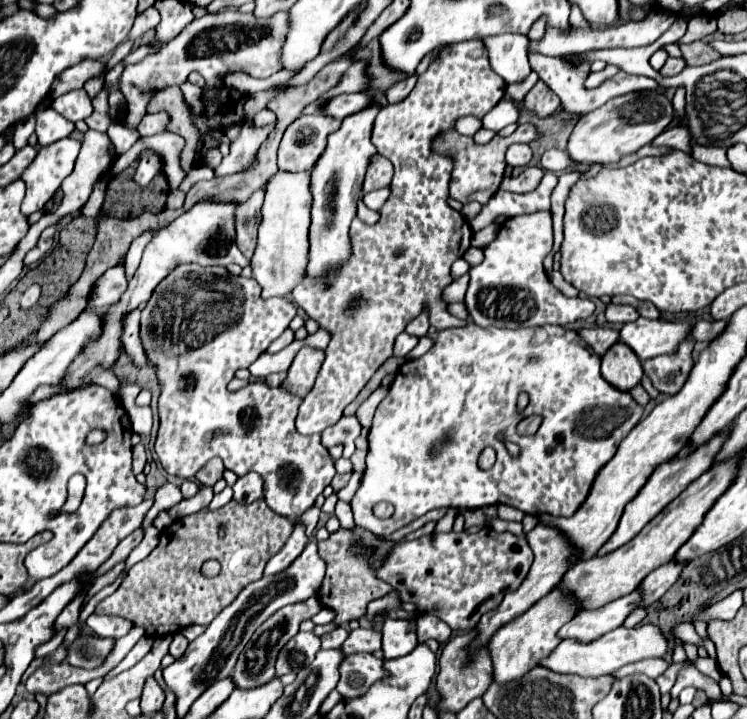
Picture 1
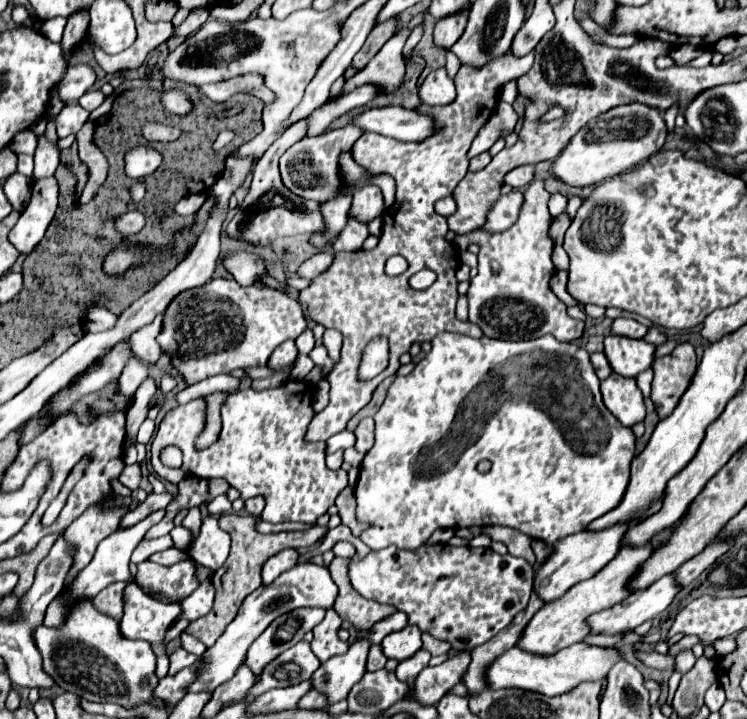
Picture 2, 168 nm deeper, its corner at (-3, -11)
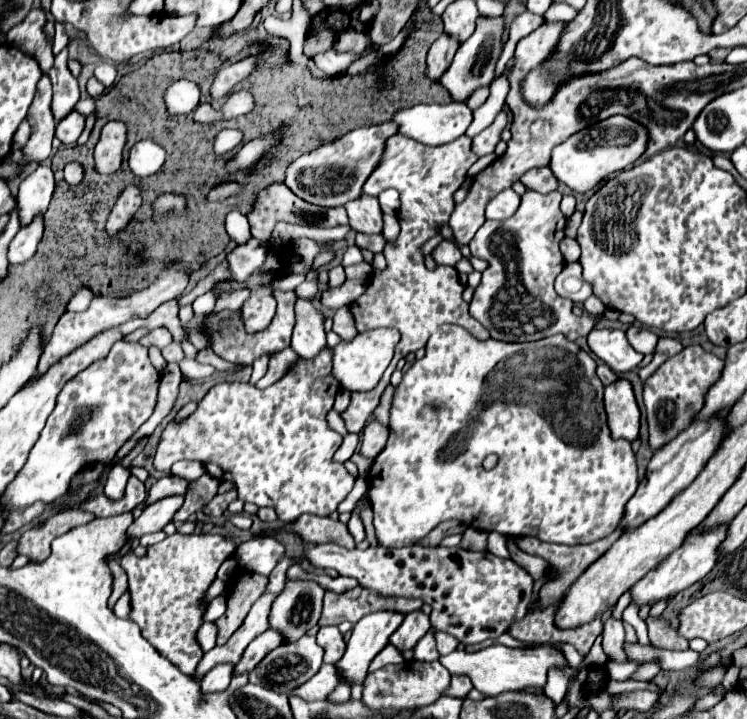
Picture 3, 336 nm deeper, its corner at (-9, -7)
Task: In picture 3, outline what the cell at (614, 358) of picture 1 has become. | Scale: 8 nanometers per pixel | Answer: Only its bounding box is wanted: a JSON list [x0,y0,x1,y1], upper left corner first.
[605,378,639,442]

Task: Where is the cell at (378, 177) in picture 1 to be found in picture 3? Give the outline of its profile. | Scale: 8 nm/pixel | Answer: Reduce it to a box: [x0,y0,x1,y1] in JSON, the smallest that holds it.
[345,194,383,234]

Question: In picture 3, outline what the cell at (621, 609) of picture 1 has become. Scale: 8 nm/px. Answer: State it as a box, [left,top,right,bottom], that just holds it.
[629,524,727,608]

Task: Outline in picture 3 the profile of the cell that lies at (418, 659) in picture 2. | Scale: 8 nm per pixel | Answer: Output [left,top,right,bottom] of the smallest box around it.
[413,630,439,662]

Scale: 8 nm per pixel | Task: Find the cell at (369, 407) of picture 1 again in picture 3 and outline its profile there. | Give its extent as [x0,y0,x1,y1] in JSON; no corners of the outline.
[359,420,389,458]

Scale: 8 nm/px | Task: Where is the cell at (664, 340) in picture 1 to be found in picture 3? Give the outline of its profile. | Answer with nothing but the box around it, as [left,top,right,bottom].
[587,328,643,374]

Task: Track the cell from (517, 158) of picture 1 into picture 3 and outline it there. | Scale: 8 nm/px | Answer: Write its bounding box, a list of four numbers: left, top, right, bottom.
[521,168,557,194]

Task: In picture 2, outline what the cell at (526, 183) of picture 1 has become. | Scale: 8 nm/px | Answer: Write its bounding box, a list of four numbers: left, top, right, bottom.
[483,190,523,232]

